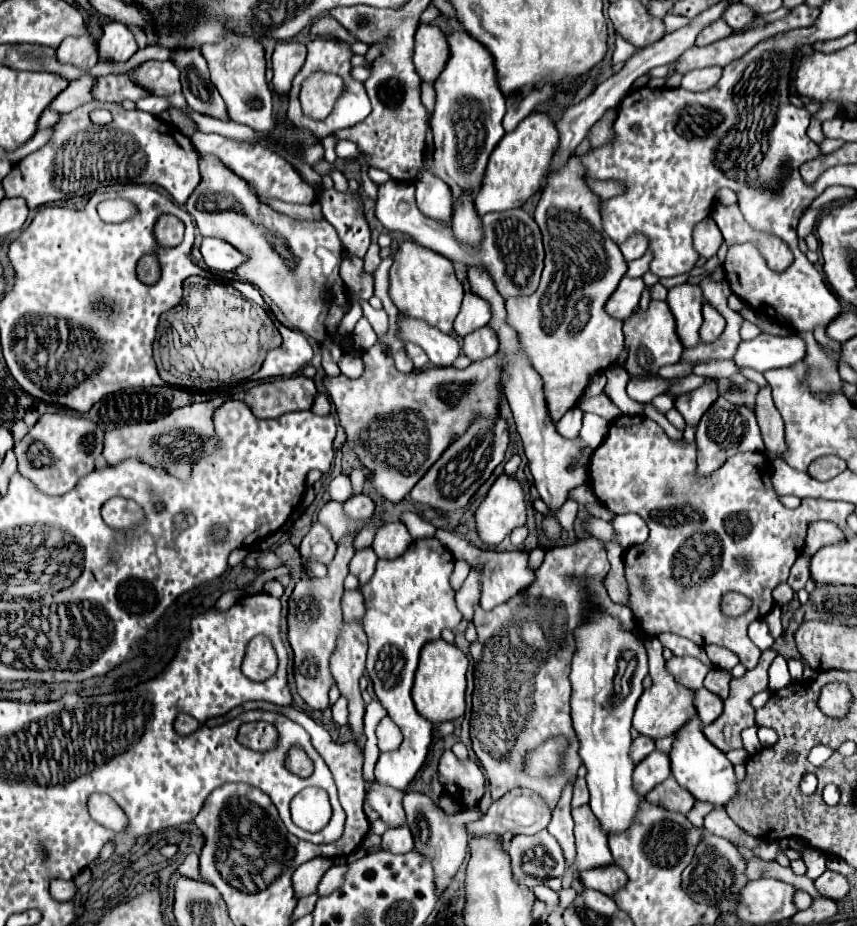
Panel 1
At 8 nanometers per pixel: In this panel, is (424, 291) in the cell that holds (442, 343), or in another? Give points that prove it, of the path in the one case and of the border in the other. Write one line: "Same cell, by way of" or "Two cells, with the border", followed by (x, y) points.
Two cells, with the border (400, 313), (407, 318), (422, 320), (445, 334), (454, 335)

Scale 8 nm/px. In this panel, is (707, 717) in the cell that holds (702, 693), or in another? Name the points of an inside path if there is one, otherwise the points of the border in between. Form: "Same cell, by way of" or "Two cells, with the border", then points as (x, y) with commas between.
Same cell, by way of (706, 713)

